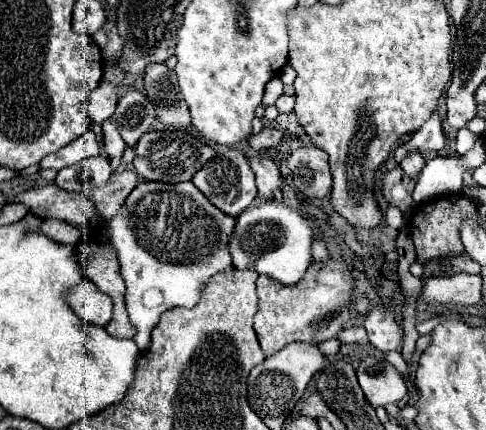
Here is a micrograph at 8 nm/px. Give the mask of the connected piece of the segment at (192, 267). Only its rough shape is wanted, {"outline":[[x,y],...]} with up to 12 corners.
{"outline":[[139,182],[109,240],[141,352],[233,268],[235,218],[193,182]]}

